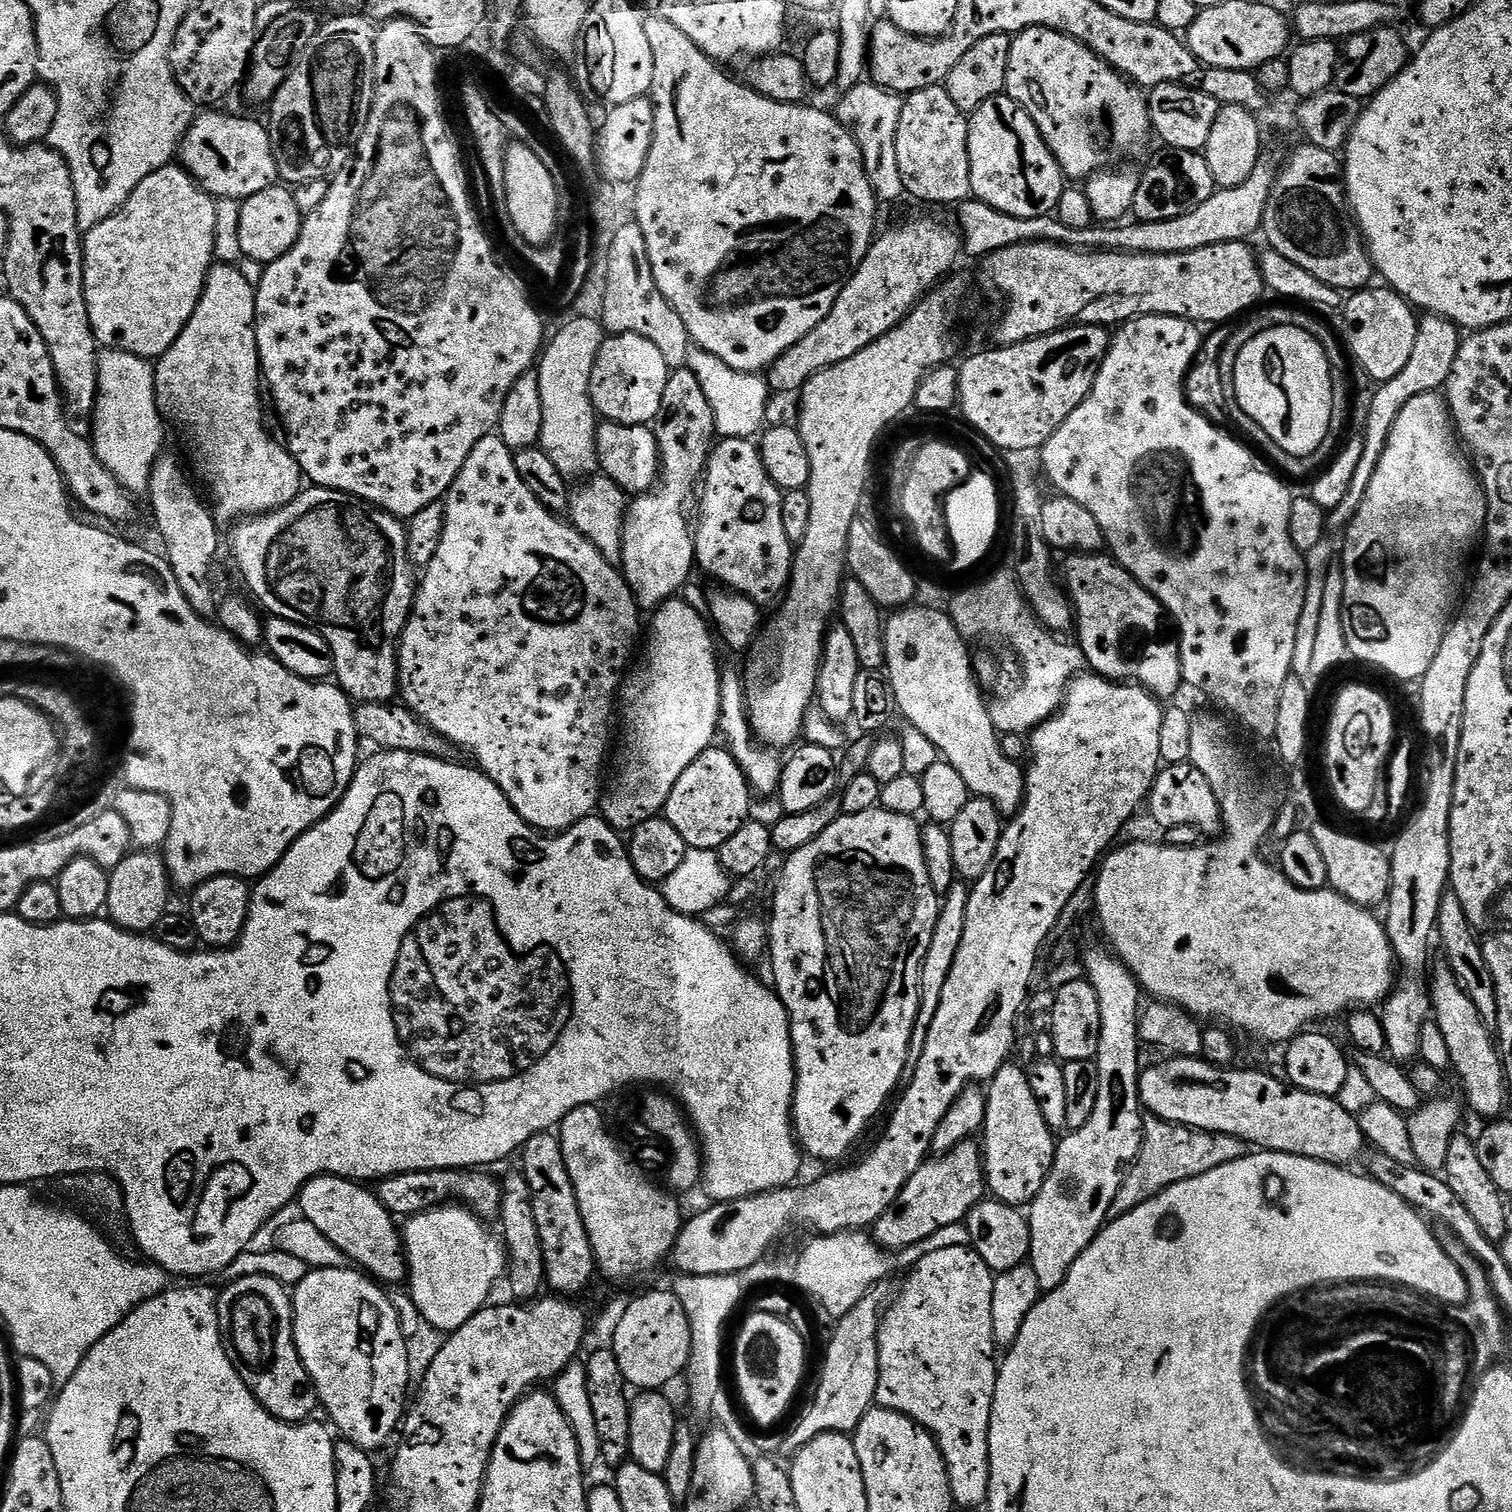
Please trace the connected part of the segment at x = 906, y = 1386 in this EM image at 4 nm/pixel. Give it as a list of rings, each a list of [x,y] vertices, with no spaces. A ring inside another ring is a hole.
[[[950,1246],[946,1250],[934,1250],[934,1254],[926,1254],[907,1273],[904,1285],[892,1305],[883,1309],[878,1330],[878,1386],[876,1387],[876,1404],[895,1412],[906,1414],[914,1422],[918,1422],[936,1440],[942,1458],[946,1462],[946,1470],[950,1478],[950,1490],[955,1507],[983,1509],[988,1502],[988,1487],[990,1486],[990,1450],[988,1435],[990,1434],[990,1414],[996,1389],[996,1373],[998,1371],[998,1349],[994,1338],[994,1322],[990,1318],[990,1305],[994,1299],[994,1282],[996,1276],[982,1262],[982,1258],[971,1247],[959,1248]]]

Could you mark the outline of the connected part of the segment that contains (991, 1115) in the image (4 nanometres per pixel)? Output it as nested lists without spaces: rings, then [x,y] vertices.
[[[1006,1062],[1002,1065],[987,1083],[987,1110],[980,1145],[987,1191],[1004,1204],[1022,1208],[1032,1202],[1048,1177],[1053,1158],[1056,1156],[1057,1141],[1053,1129],[1046,1126],[1042,1110],[1038,1107],[1038,1100],[1030,1088],[1027,1071],[1022,1066],[1020,1068],[1012,1063]]]

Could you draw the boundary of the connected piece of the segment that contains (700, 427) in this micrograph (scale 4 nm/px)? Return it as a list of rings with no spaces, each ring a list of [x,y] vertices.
[[[688,367],[674,368],[669,371],[668,381],[666,382],[666,391],[662,393],[662,406],[658,406],[658,414],[654,421],[654,431],[656,433],[656,445],[660,451],[660,475],[658,483],[651,490],[639,493],[635,497],[636,500],[627,505],[624,513],[624,541],[622,542],[622,550],[620,551],[619,563],[622,565],[624,580],[630,586],[633,596],[636,597],[637,604],[644,610],[655,610],[660,605],[666,603],[668,600],[673,599],[677,595],[676,592],[688,580],[688,575],[691,574],[692,568],[694,572],[694,565],[696,564],[696,542],[694,539],[693,529],[688,528],[688,516],[684,511],[688,508],[688,499],[692,496],[692,487],[701,483],[704,468],[708,464],[708,455],[712,453],[714,447],[714,437],[717,435],[716,423],[714,422],[714,410],[710,410],[710,402],[706,402],[706,394],[702,390],[702,386],[698,383],[698,378],[694,378],[694,374]]]

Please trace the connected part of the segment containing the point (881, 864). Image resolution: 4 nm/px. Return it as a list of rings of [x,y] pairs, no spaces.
[[[879,806],[862,814],[841,814],[834,823],[826,826],[826,830],[822,830],[822,834],[818,834],[818,838],[814,838],[814,842],[810,842],[810,846],[802,846],[802,850],[787,853],[784,867],[778,872],[780,881],[772,896],[772,920],[767,921],[766,948],[770,956],[772,952],[772,976],[776,979],[774,991],[786,1006],[788,1022],[792,1026],[792,1059],[796,1062],[792,1126],[801,1149],[807,1155],[809,1152],[816,1160],[842,1159],[863,1138],[872,1119],[883,1110],[888,1099],[893,1099],[894,1093],[905,1079],[904,1067],[909,1063],[910,1038],[914,1034],[914,1022],[920,1009],[920,967],[926,958],[926,950],[930,950],[930,938],[938,922],[941,902],[934,886],[930,886],[930,874],[926,874],[926,858],[920,837],[921,825],[916,823],[911,816],[894,814]]]

